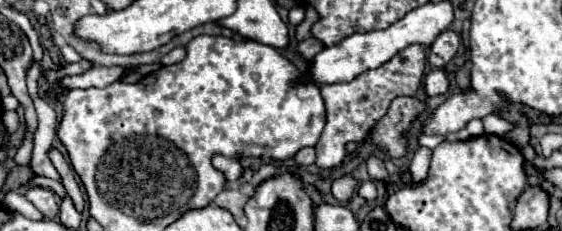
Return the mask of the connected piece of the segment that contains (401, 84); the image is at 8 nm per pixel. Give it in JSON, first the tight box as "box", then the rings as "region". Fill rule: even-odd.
{"box":[315,45,425,169],"region":[[[409,45],[407,49],[399,51],[393,59],[389,59],[385,65],[365,71],[359,77],[355,77],[351,83],[339,83],[339,85],[323,85],[321,95],[325,99],[327,109],[327,125],[315,145],[317,161],[315,165],[321,169],[337,167],[347,151],[345,145],[351,139],[365,139],[367,131],[377,123],[389,109],[391,101],[399,95],[415,95],[423,83],[423,71],[425,71],[425,47],[423,45]]]}

